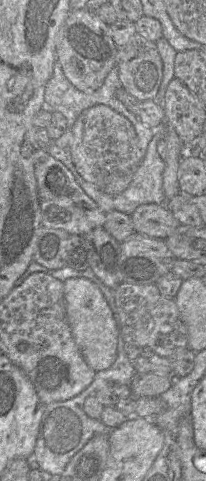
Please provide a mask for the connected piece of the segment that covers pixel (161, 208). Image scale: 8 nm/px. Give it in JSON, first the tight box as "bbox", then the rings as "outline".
{"bbox":[132,204,179,239],"outline":[[[142,204],[132,213],[134,231],[151,238],[167,239],[179,226],[164,204]]]}

